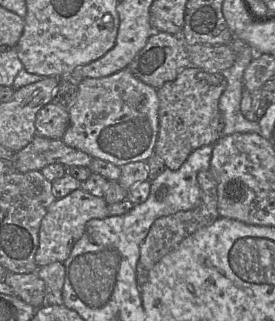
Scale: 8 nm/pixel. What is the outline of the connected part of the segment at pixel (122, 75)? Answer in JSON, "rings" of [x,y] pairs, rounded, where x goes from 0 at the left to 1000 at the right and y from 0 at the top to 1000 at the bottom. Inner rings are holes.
{"rings":[[[462,215],[371,243],[284,249],[284,293],[247,340],[251,393],[222,430],[251,458],[444,520],[560,480],[578,405],[571,277],[520,259]]]}

